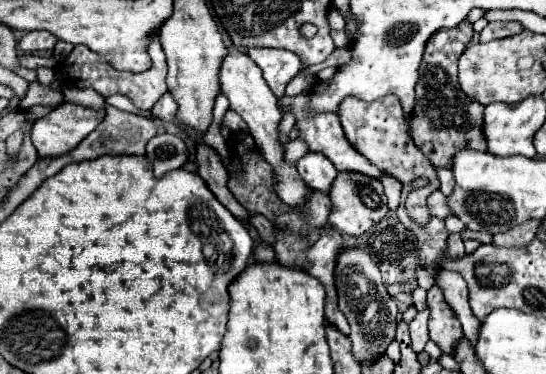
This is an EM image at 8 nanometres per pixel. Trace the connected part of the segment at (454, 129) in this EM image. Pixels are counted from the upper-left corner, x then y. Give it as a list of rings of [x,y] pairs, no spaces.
[[[462,22],[456,28],[440,30],[426,42],[424,58],[420,64],[420,78],[416,82],[416,106],[412,112],[410,134],[414,144],[424,152],[424,156],[434,166],[450,168],[452,154],[460,148],[486,150],[486,142],[482,138],[482,112],[476,100],[470,100],[458,86],[458,58],[472,40],[472,24]]]

